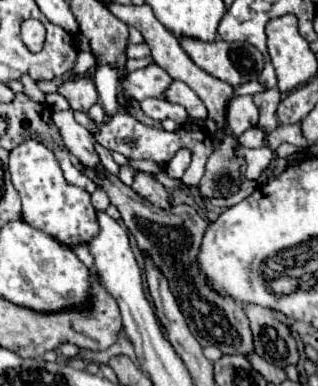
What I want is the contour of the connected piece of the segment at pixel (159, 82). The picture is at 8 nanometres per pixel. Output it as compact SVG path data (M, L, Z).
M152 63L144 69L128 73L128 77L122 81L122 91L136 101L144 101L148 97L164 97L170 83L172 77Z

